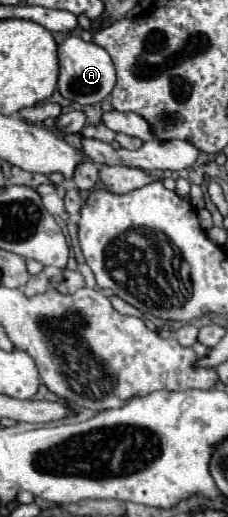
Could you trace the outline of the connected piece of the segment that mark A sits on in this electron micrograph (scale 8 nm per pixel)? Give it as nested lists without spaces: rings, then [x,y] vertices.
[[[68,36],[60,46],[58,46],[58,60],[60,60],[60,78],[58,78],[58,90],[64,98],[78,102],[82,106],[96,104],[104,100],[114,84],[116,84],[116,72],[114,64],[110,60],[110,54],[100,48],[94,42],[84,42],[80,36]]]

